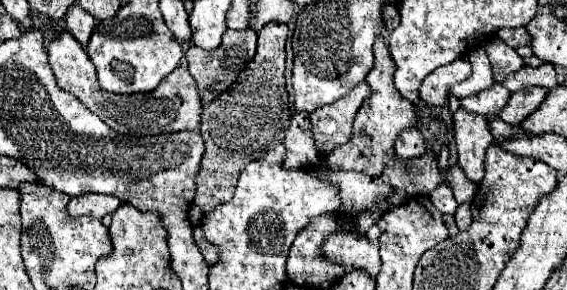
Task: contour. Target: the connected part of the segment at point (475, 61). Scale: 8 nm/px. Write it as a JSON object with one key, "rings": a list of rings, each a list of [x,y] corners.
{"rings":[[[475,48],[471,54],[469,54],[469,60],[471,60],[471,66],[473,66],[473,74],[455,84],[449,92],[449,96],[453,94],[455,98],[467,98],[467,96],[473,96],[473,94],[479,94],[481,90],[487,90],[495,84],[495,78],[493,78],[493,68],[489,64],[489,58],[485,54],[483,48]]]}

